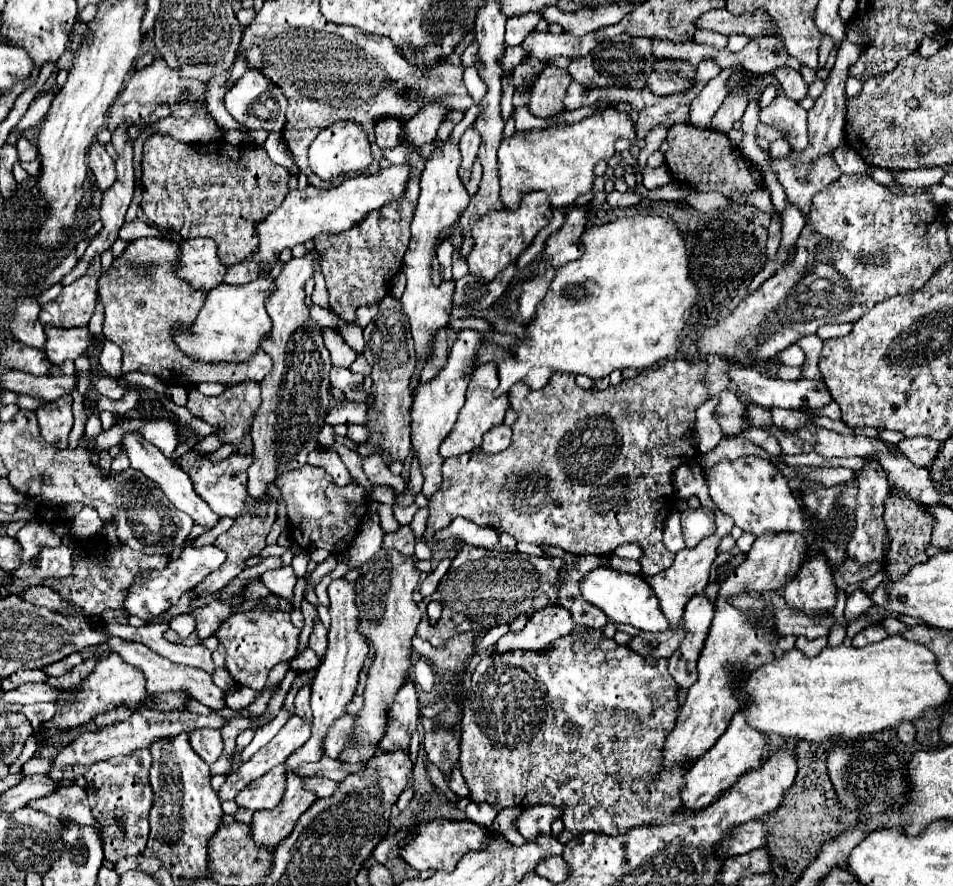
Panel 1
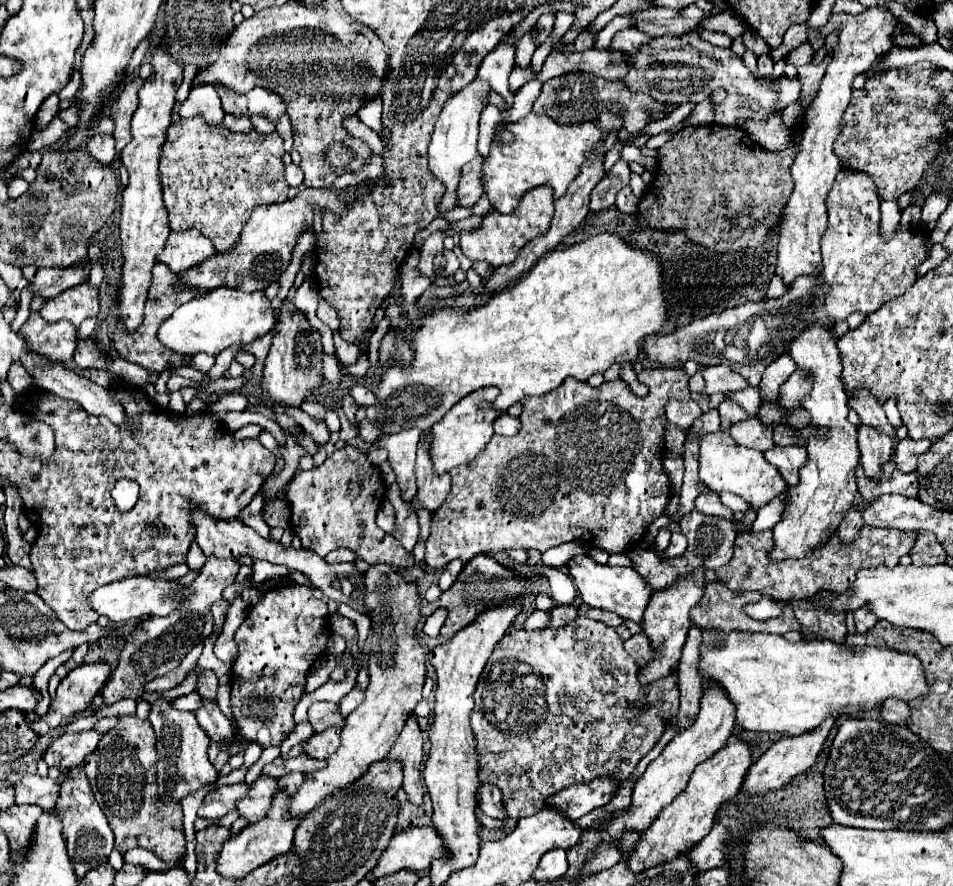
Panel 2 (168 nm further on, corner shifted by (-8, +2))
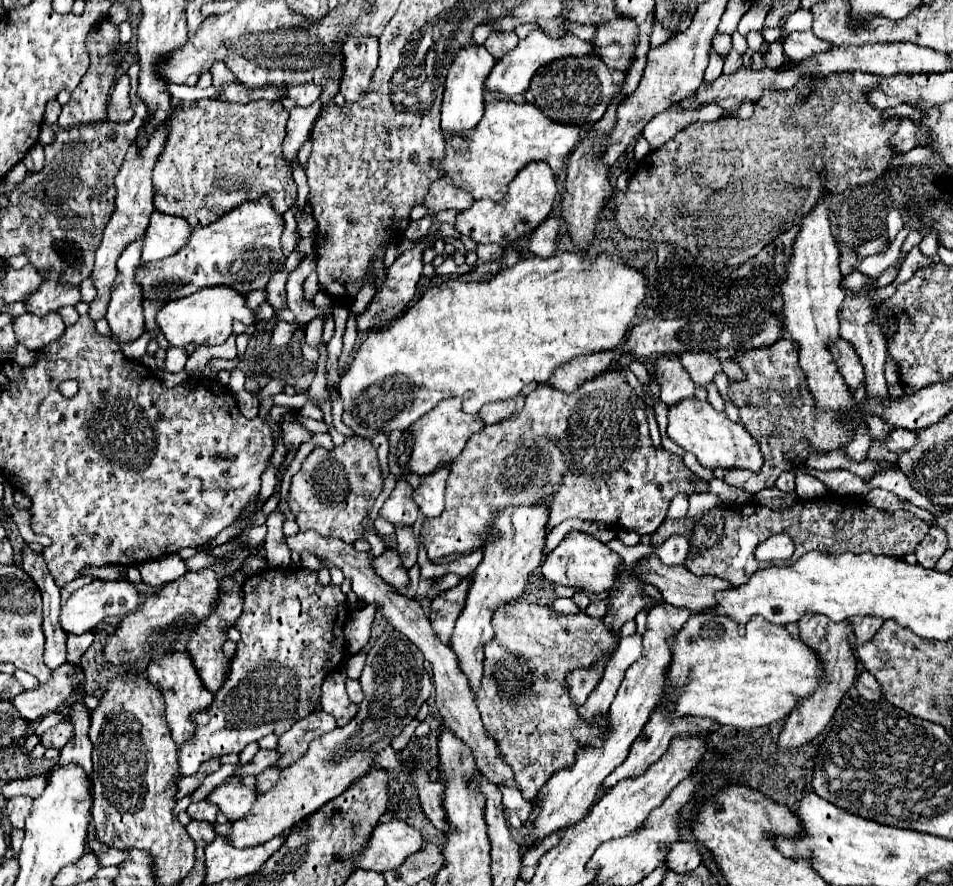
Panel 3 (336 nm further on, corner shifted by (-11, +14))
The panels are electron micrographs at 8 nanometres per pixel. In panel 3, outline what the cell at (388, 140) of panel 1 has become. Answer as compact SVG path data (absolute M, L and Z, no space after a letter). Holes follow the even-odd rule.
M349 36L345 42L345 78L341 82L341 94L347 102L359 102L371 86L373 72L377 68L379 50L377 38Z

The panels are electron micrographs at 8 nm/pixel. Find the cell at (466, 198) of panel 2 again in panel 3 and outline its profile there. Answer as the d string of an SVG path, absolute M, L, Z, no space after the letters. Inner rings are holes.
M439 178L433 182L429 190L429 198L425 198L425 206L433 212L447 210L447 208L457 208L465 210L473 204L473 196L467 190L461 190L451 182L451 178Z

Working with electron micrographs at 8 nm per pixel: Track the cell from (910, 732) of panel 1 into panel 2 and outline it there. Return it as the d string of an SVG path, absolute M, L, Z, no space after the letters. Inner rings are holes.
M886 698L886 702L882 702L882 706L880 706L880 714L886 722L906 726L906 720L910 718L910 708L906 702L902 702L898 698Z

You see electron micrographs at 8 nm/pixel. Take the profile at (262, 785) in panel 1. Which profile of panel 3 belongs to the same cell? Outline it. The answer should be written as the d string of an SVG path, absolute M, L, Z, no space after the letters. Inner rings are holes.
M253 776L245 778L231 778L227 784L217 786L209 796L213 804L219 806L219 810L233 822L245 818L249 810L253 808L255 800L259 798L257 792L257 780Z

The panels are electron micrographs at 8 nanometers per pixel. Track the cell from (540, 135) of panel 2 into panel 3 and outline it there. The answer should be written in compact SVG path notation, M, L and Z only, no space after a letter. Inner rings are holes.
M487 92L485 114L477 124L477 130L473 130L469 138L473 138L469 152L457 154L447 146L447 156L439 162L439 166L445 170L445 176L451 176L457 186L469 190L475 200L501 200L507 194L509 182L529 162L545 162L551 166L553 174L559 176L567 162L567 156L581 140L581 128L571 124L559 124L547 118L541 110L537 110L535 104L499 102L493 98L493 94Z

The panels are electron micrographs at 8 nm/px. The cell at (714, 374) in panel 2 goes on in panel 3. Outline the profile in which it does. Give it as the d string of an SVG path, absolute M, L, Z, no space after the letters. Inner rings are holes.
M685 352L685 354L679 354L679 360L683 368L689 372L695 386L703 386L703 388L707 388L713 382L715 374L723 370L721 360L709 352L701 352L701 354Z

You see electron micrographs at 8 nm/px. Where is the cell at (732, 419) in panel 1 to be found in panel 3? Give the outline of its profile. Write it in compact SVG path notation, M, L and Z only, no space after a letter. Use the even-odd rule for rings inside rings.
M657 358L655 376L661 384L661 400L667 406L694 397L695 384L683 370L679 358Z

